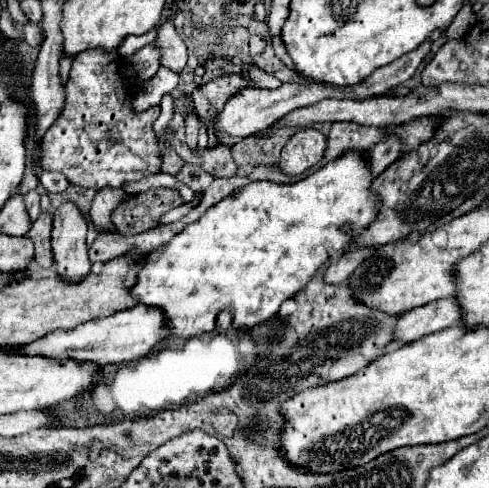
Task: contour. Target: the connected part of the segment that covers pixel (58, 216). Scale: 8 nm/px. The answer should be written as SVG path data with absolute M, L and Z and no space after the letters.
M65 200L53 214L53 258L57 262L57 272L69 282L77 282L91 272L91 262L87 256L87 220L81 208Z

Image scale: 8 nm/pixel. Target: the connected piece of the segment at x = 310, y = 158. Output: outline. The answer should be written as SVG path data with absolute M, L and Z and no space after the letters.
M317 128L297 130L281 150L281 168L287 174L301 174L315 166L327 148L327 138Z

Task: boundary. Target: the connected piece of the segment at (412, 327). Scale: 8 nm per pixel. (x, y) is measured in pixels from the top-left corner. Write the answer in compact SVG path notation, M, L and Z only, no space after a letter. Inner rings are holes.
M451 296L405 312L395 326L395 340L413 342L455 324L461 324L461 306L457 298Z

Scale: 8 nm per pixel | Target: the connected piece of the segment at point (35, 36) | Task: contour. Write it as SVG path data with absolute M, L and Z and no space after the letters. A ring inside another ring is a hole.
M27 24L23 30L25 30L23 32L25 34L25 42L29 46L33 46L33 48L41 46L41 42L43 42L43 28L39 24Z

